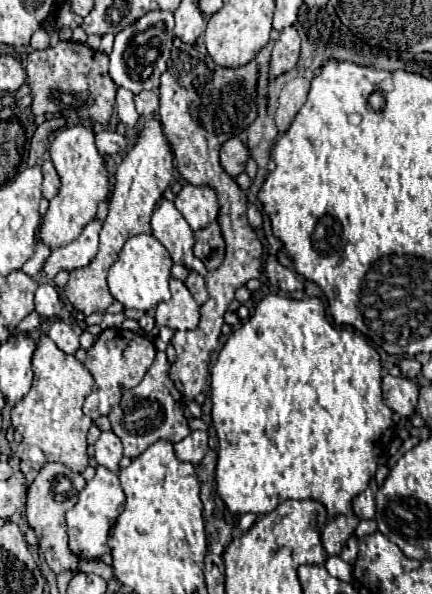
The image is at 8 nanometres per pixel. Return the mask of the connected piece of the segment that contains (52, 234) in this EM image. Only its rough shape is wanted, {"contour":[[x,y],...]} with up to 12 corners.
{"contour":[[59,131],[61,177],[37,239],[53,251],[95,217],[109,183],[93,131]]}

